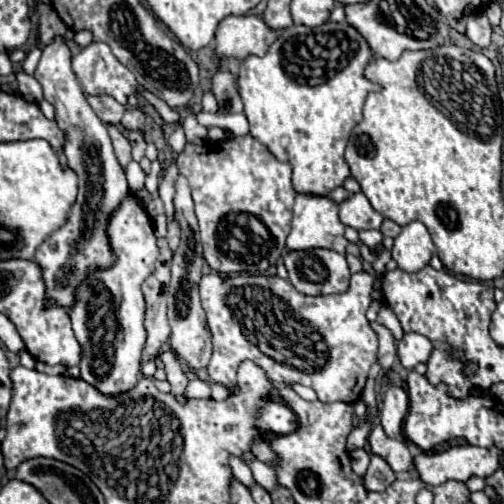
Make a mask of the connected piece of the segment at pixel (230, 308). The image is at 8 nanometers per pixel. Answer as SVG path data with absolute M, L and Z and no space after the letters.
M361 271L351 275L351 286L345 294L305 296L279 276L219 276L217 272L203 276L199 282L199 294L203 310L207 312L209 330L213 334L213 356L207 366L211 380L227 388L235 388L241 362L253 360L265 370L273 384L281 378L285 384L299 382L311 386L321 402L357 402L365 388L369 368L375 364L377 356L377 336L365 316L371 304L369 294L377 279L376 274Z

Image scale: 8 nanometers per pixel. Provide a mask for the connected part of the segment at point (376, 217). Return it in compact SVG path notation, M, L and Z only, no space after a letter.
M363 192L351 196L339 206L339 218L345 226L351 226L355 230L379 230L383 224L383 216L371 208Z

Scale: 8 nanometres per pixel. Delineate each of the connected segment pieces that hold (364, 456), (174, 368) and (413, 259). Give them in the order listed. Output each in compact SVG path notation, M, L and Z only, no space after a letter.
M355 450L351 452L351 466L357 476L363 476L367 466L369 466L369 454L365 450Z
M163 352L161 356L161 362L165 364L165 372L167 372L167 382L171 384L171 394L179 400L179 402L185 402L185 388L187 388L187 376L185 372L181 370L181 364L179 360L175 358L173 352Z
M415 220L403 226L401 234L395 238L391 254L397 266L405 272L417 272L427 266L433 256L433 242L425 224Z

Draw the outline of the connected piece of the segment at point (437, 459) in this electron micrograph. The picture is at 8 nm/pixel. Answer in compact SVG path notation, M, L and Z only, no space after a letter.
M455 446L445 452L415 456L415 466L423 482L437 486L447 480L467 482L471 476L487 478L497 470L499 460L501 450L497 446Z

